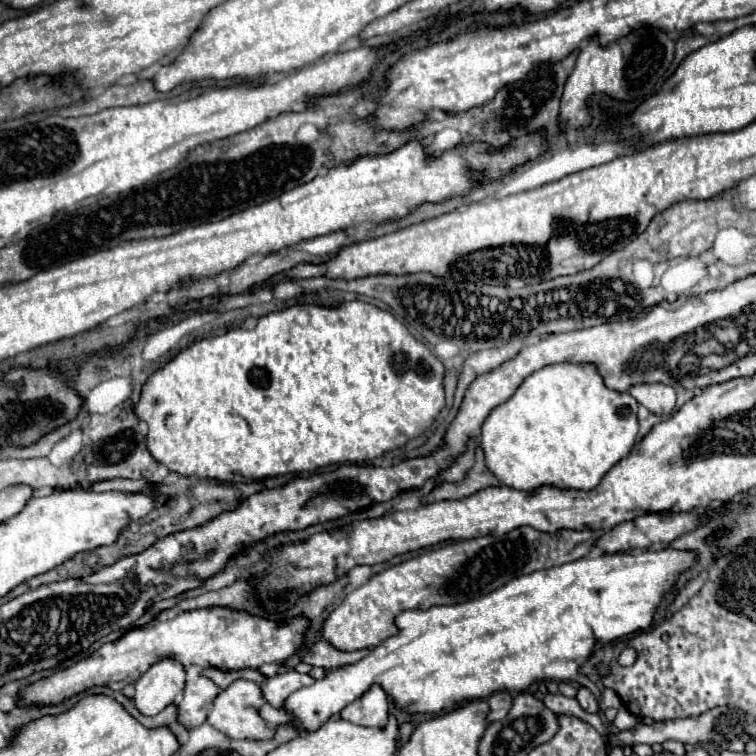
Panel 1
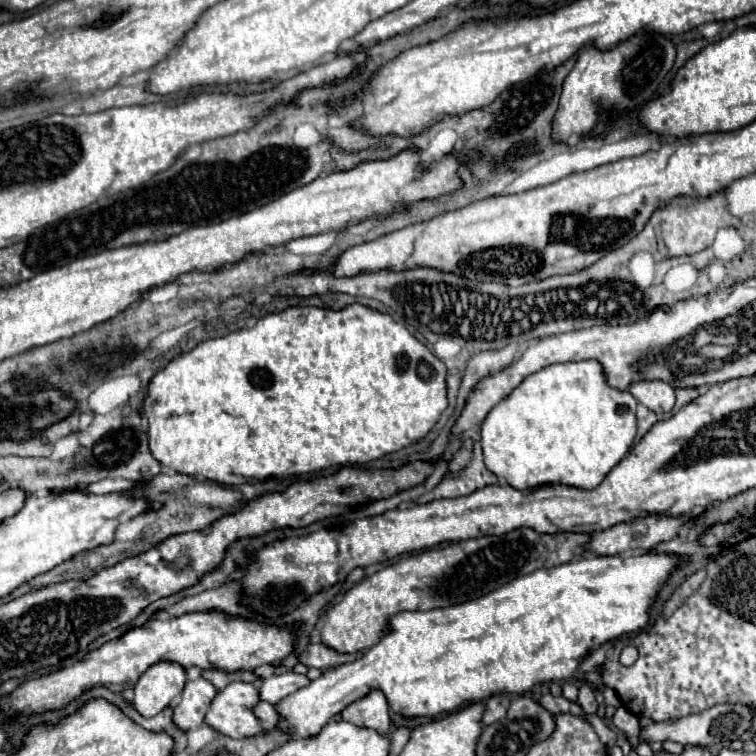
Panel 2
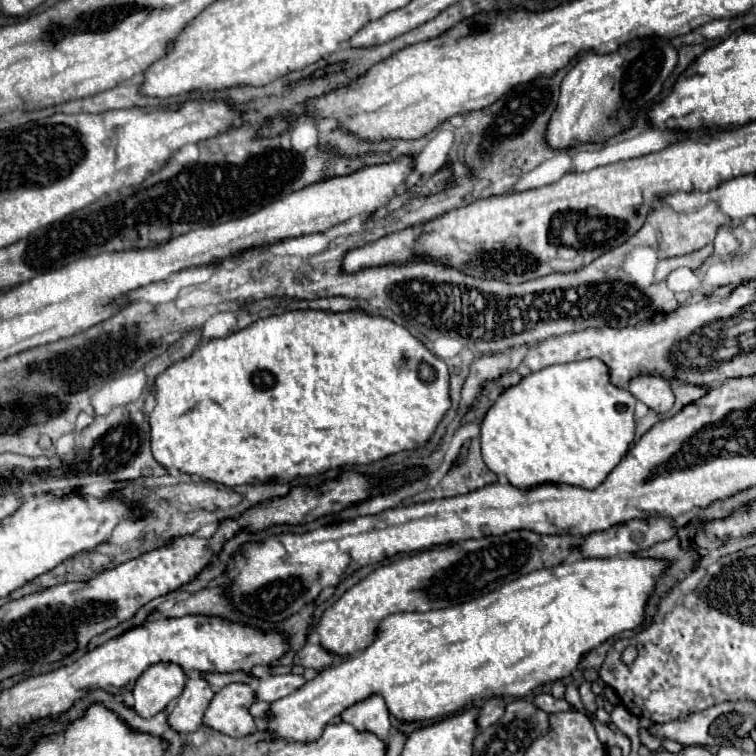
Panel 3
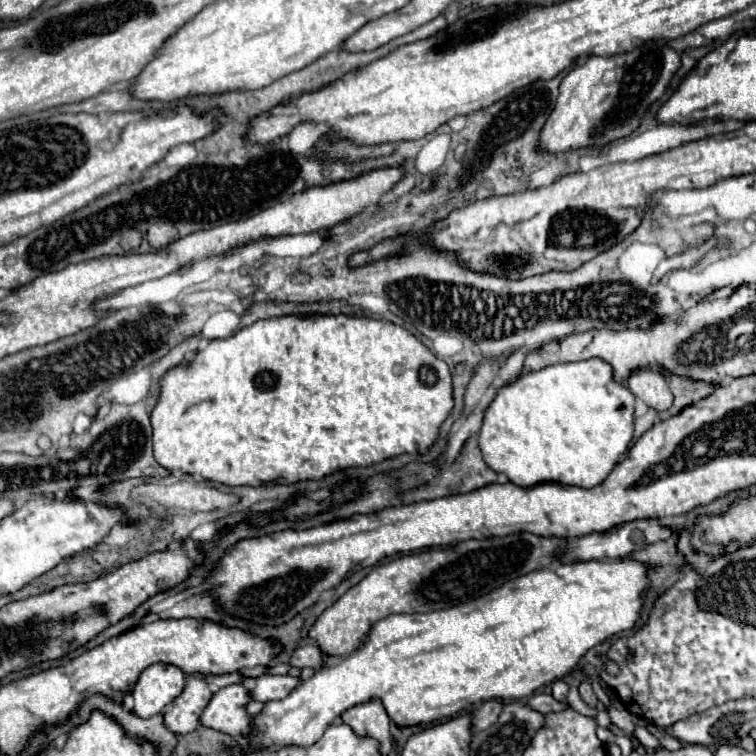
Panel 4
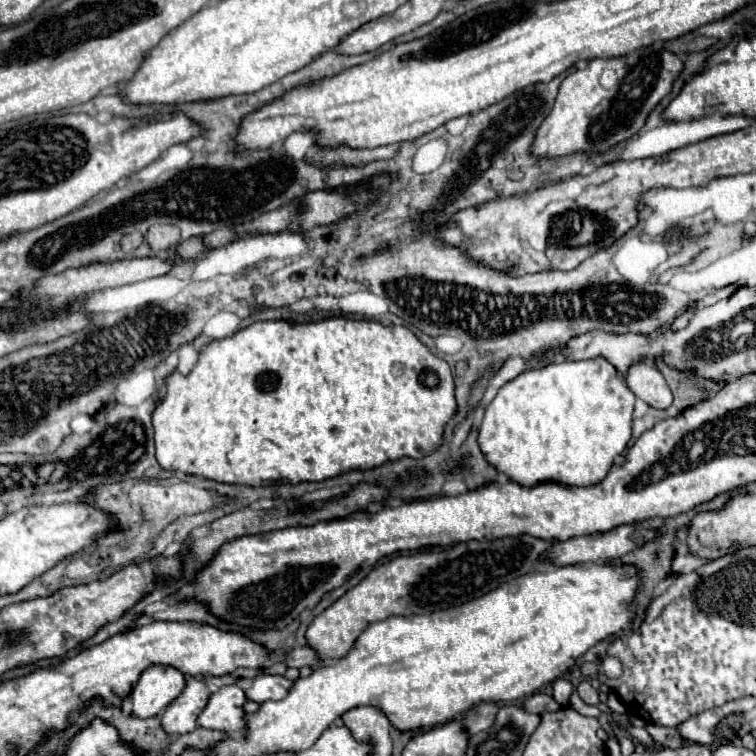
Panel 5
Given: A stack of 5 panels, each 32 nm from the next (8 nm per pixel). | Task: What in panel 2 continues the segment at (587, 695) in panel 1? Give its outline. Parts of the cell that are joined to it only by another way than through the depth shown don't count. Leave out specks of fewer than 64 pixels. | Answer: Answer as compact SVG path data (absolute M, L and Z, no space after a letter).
M586 684L580 686L580 692L578 692L578 704L582 706L582 710L584 710L586 714L594 714L594 712L598 710L598 704L596 704L594 692L592 692Z

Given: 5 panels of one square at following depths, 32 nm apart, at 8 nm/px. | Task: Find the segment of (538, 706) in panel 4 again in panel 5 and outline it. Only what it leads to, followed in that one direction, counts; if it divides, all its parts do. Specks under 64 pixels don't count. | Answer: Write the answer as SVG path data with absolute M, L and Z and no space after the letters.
M532 694L530 698L524 700L522 708L526 708L528 712L534 712L534 714L546 714L546 712L556 712L562 706L548 694Z

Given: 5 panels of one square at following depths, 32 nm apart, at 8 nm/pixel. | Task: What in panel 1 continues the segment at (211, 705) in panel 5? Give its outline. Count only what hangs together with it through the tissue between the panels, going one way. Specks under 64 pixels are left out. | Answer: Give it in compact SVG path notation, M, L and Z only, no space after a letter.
M236 680L232 682L226 690L222 690L216 700L214 706L208 714L208 722L224 732L226 736L230 736L232 740L272 740L276 736L276 728L272 728L262 716L260 716L260 708L266 704L266 700L262 700L262 686L258 682L252 680Z

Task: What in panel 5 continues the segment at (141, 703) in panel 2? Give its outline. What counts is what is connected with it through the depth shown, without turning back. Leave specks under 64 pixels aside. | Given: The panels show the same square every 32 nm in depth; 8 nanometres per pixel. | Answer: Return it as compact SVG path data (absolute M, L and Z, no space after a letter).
M150 666L142 672L138 684L132 690L132 714L138 718L150 718L162 714L164 708L180 696L186 686L186 678L174 666Z

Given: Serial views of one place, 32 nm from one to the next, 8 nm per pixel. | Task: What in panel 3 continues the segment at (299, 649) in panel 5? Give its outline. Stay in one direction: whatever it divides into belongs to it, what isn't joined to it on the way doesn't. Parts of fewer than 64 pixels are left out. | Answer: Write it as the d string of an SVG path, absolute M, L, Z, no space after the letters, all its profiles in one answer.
M306 644L294 656L294 664L300 664L304 668L316 668L316 670L328 668L336 660L344 660L344 656L334 656L334 652L326 652L326 648L322 648L320 644Z

